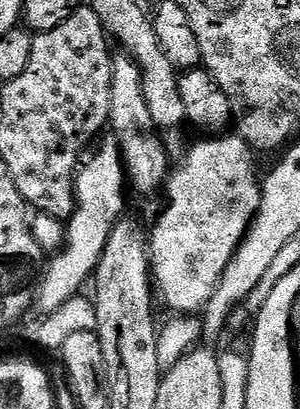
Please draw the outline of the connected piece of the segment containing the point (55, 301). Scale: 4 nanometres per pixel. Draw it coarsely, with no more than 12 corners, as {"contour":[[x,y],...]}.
{"contour":[[103,139],[76,168],[66,245],[38,307],[57,311],[93,278],[125,214],[124,158]]}

